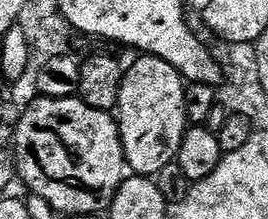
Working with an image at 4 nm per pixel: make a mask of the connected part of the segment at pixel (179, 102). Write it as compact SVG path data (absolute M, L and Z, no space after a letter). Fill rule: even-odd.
M137 56L137 59L130 66L127 66L127 69L124 71L115 117L117 119L117 127L121 133L125 164L134 175L156 176L161 169L176 163L187 133L184 110L186 87L187 83L181 77L181 73L171 64L167 64L167 60Z

